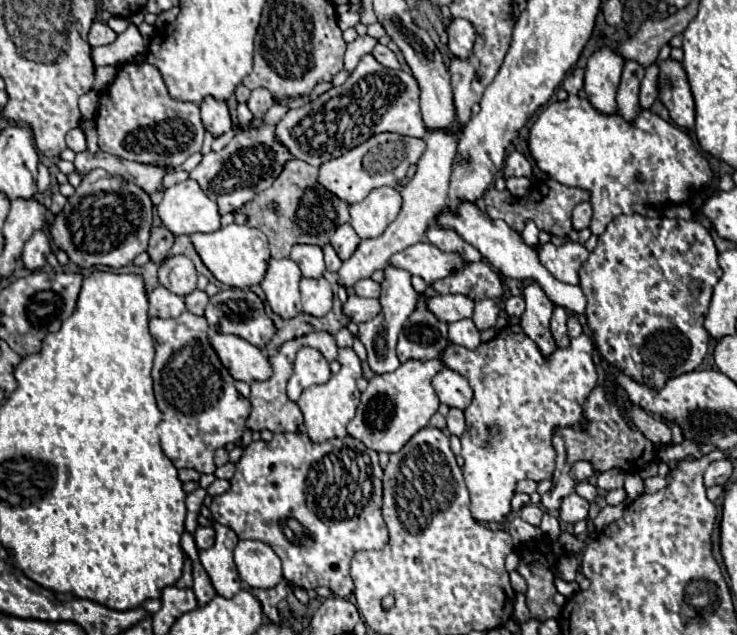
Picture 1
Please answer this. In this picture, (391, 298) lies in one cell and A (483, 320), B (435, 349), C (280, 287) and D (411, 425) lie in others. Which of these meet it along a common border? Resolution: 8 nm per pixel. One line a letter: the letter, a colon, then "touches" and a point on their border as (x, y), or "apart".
A: apart
B: touches (402, 328)
C: apart
D: touches (389, 371)

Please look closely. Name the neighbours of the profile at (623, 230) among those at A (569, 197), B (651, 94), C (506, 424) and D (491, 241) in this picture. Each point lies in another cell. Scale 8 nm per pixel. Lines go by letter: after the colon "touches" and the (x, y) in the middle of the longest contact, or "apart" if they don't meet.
A: apart
B: apart
C: touches (594, 346)
D: touches (586, 298)

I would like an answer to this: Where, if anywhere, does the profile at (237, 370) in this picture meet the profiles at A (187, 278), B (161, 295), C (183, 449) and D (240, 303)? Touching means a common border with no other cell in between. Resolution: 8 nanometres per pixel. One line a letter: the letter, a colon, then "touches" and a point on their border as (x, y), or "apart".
A: apart
B: apart
C: touches (220, 358)
D: touches (238, 337)

